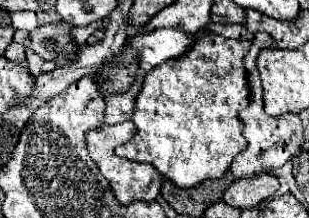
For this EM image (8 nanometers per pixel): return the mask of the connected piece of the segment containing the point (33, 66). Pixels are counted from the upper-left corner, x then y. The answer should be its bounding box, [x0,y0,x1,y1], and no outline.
[25,50,55,76]

